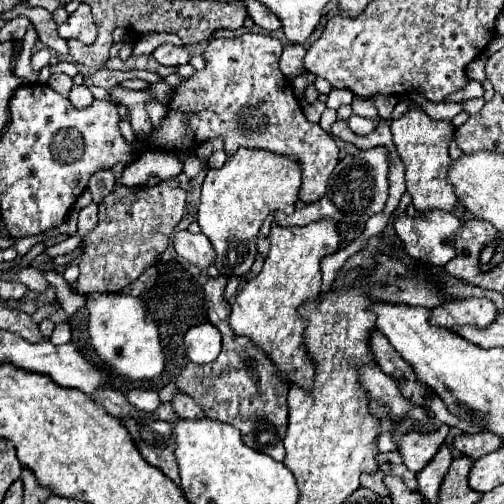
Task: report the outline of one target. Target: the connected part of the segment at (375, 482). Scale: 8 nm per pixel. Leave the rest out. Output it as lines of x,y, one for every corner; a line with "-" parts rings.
378,470
376,474
364,474
364,476
362,476
362,486
374,490
376,494
384,494
384,496
388,496
388,488
384,486
382,478
384,478
384,474
382,474
380,470

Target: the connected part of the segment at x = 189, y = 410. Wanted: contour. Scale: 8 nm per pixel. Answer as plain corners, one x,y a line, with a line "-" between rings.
178,394
174,400
172,400
172,406
174,410
178,412
180,418
186,418
186,420
200,420
204,418
204,410
200,408
200,404
196,404
192,398
188,398
186,394

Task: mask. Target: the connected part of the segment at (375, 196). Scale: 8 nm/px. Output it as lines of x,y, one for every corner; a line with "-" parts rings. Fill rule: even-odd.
378,146
372,150
360,150
354,156
346,156
344,160
340,160
332,172
326,196
320,202
308,204
306,208
296,210
292,214
276,212
274,216
280,224
290,222
294,226
304,226
320,218
332,218
344,224
356,224
356,222
364,224
370,216
384,210
386,200
388,200
388,150

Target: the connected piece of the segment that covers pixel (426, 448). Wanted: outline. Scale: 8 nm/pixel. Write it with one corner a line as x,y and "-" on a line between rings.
440,426
432,432
420,432
416,428
410,428
408,432
396,434
396,442
400,446
398,452
402,454
404,464
412,472
420,472
420,468
424,468
434,458
438,448
444,444
448,430
448,426

